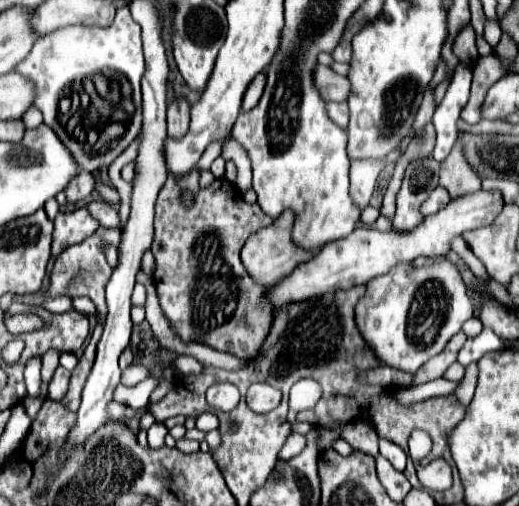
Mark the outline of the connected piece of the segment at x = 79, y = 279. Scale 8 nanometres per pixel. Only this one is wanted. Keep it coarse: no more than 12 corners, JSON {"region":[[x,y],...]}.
{"region":[[100,227],[56,257],[50,297],[90,297],[106,317],[104,287],[112,275],[102,243],[120,229]]}

